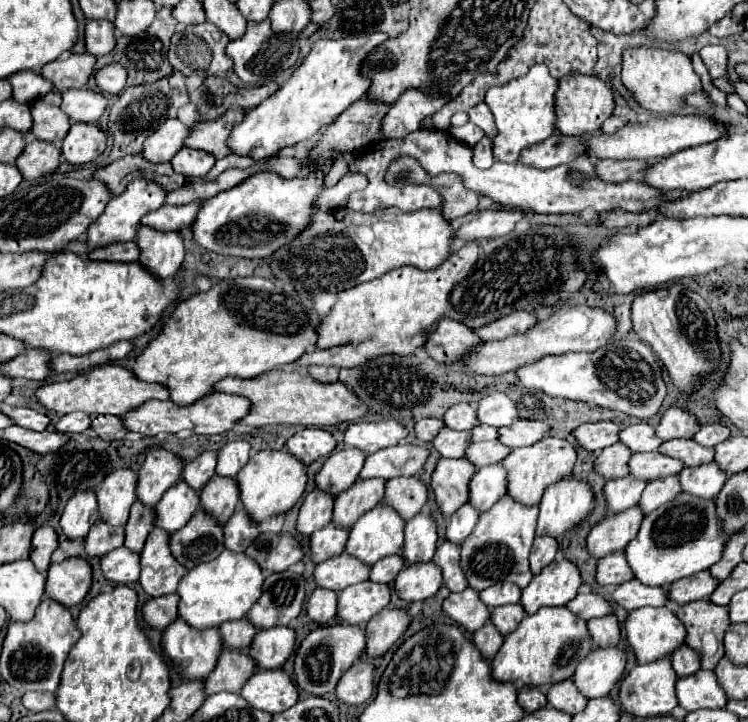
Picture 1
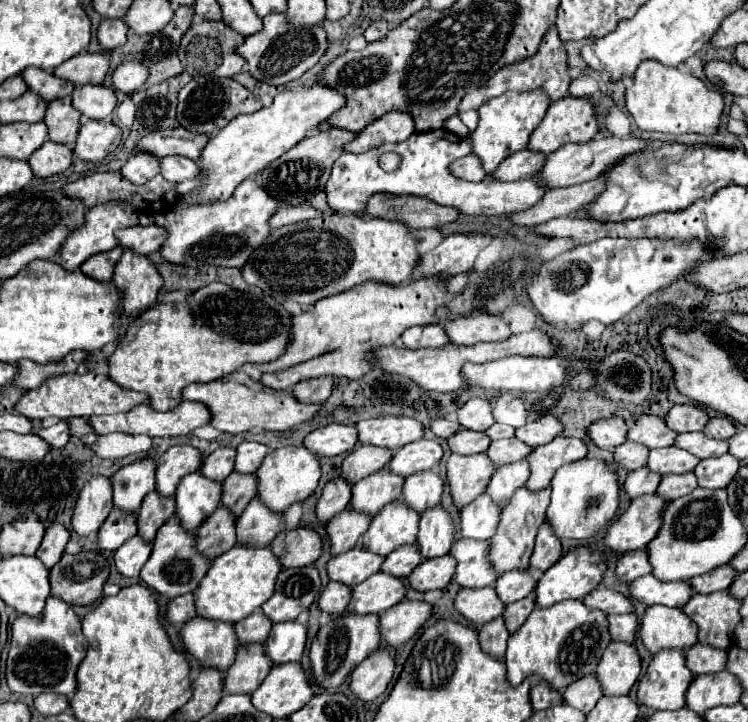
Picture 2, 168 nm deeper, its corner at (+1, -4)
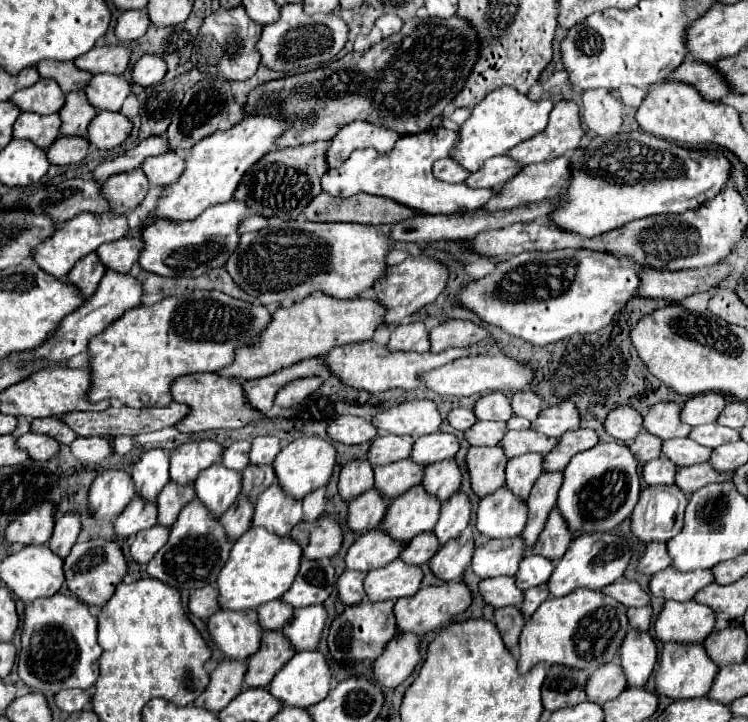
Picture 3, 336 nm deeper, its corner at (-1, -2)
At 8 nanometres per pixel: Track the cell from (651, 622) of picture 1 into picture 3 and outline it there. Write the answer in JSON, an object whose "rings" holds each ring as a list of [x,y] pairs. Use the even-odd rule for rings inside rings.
{"rings":[[[667,600],[657,622],[655,632],[661,642],[693,644],[703,642],[715,626],[715,612],[695,600],[677,602]]]}

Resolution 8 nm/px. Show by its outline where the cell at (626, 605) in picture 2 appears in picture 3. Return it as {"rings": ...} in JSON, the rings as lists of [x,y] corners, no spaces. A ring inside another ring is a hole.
{"rings":[[[619,580],[613,582],[611,586],[603,588],[605,594],[611,594],[613,598],[619,598],[619,602],[625,602],[627,608],[633,606],[647,606],[651,602],[649,592],[645,592],[637,582],[633,580]]]}

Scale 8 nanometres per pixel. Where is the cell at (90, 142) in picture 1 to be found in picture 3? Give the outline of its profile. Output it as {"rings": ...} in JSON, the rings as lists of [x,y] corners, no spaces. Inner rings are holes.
{"rings":[[[103,110],[93,118],[87,138],[93,146],[109,150],[125,142],[131,130],[133,130],[133,122],[127,116],[123,116],[121,112]]]}

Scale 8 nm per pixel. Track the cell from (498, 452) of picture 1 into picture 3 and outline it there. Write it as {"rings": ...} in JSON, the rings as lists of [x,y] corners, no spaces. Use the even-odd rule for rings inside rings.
{"rings":[[[511,430],[505,434],[501,446],[509,458],[527,454],[527,452],[541,452],[547,454],[557,446],[559,438],[547,438],[541,432],[535,430]]]}

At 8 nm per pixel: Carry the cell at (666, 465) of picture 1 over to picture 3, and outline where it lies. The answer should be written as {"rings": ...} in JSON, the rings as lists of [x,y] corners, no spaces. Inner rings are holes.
{"rings":[[[675,438],[663,442],[663,454],[677,466],[693,466],[699,462],[707,462],[711,452],[711,448],[701,446],[691,438]]]}

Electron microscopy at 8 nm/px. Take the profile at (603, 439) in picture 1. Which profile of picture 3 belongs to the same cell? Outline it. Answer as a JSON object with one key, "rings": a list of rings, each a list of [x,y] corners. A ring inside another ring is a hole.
{"rings":[[[619,406],[607,414],[605,430],[615,440],[629,442],[643,430],[643,416],[631,406]]]}

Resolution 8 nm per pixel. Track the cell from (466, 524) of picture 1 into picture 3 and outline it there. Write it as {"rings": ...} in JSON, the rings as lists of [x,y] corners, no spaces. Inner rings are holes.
{"rings":[[[507,486],[481,498],[477,530],[489,538],[515,538],[527,524],[527,504]]]}

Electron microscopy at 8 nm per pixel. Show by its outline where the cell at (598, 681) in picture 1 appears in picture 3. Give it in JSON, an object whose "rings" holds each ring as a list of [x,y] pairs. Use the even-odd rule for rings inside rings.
{"rings":[[[629,630],[623,646],[619,648],[621,666],[631,686],[643,688],[657,664],[657,644],[649,632]]]}

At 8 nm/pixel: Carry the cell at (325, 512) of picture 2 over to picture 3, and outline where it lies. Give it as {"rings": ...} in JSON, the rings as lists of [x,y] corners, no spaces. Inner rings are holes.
{"rings":[[[357,458],[343,466],[339,474],[339,494],[343,498],[359,496],[373,488],[373,466],[367,458]]]}

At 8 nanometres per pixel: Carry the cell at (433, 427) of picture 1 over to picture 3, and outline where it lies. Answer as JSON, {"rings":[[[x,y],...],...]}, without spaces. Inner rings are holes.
{"rings":[[[463,406],[453,408],[453,410],[449,412],[447,420],[449,420],[449,424],[451,424],[455,430],[469,430],[469,426],[473,426],[473,424],[477,422],[475,412],[473,412],[471,408],[463,408]]]}

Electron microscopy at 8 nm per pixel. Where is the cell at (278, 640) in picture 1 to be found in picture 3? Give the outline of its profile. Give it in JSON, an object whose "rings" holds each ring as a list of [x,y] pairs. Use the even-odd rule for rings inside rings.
{"rings":[[[323,604],[297,608],[291,622],[283,626],[283,634],[291,640],[295,650],[317,650],[327,620],[327,610]]]}

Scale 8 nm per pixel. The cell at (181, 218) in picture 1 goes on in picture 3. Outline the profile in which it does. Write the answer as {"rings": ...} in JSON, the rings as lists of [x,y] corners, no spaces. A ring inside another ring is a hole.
{"rings":[[[125,236],[119,242],[109,242],[109,244],[99,246],[97,258],[105,266],[105,270],[129,272],[131,266],[139,258],[141,246],[143,246],[143,242],[139,236]]]}

